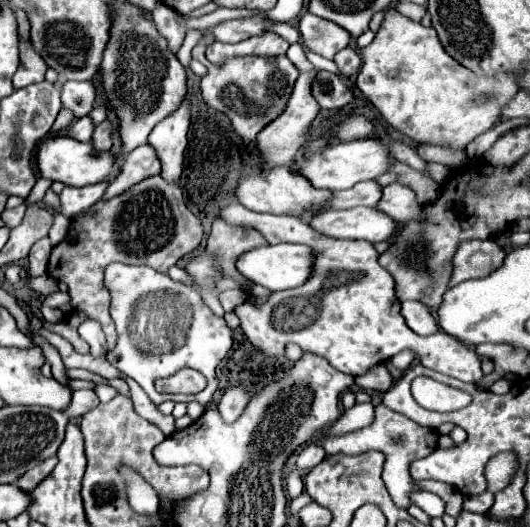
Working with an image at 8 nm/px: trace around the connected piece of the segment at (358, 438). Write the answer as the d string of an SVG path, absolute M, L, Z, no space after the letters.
M378 404L375 407L375 419L372 426L366 426L362 430L356 430L352 434L344 434L344 436L336 436L336 438L326 438L322 442L326 454L362 454L366 450L380 450L386 454L386 466L384 466L384 482L386 488L394 500L396 506L400 508L408 508L412 506L410 494L418 490L418 486L414 486L414 480L410 476L410 462L414 462L416 458L424 458L428 456L436 446L438 446L438 434L430 428L418 426L416 422L412 422L410 418L406 418L400 412L390 410L384 404Z

